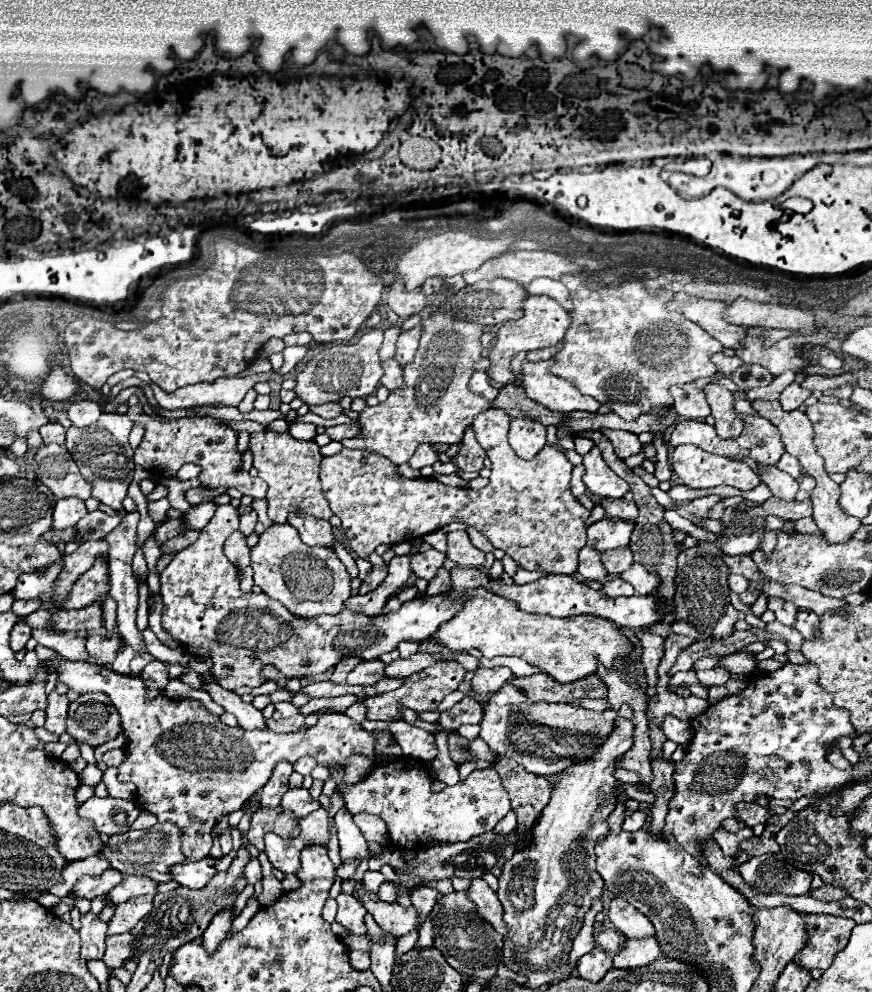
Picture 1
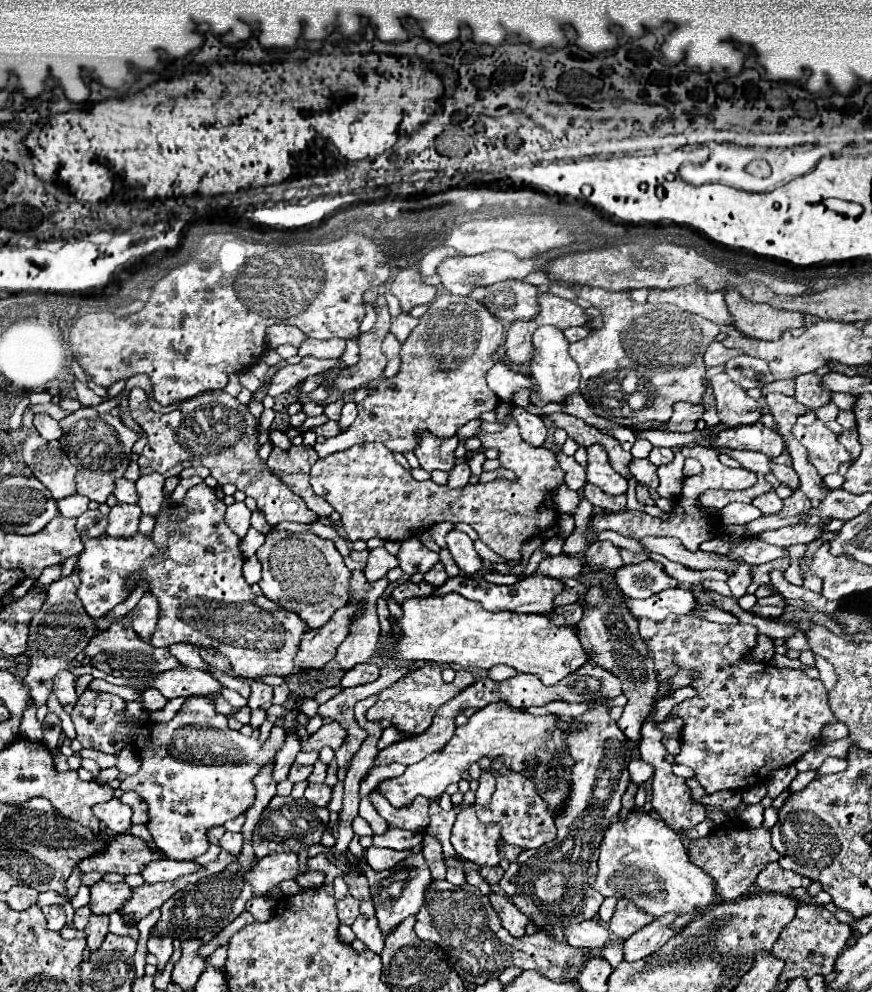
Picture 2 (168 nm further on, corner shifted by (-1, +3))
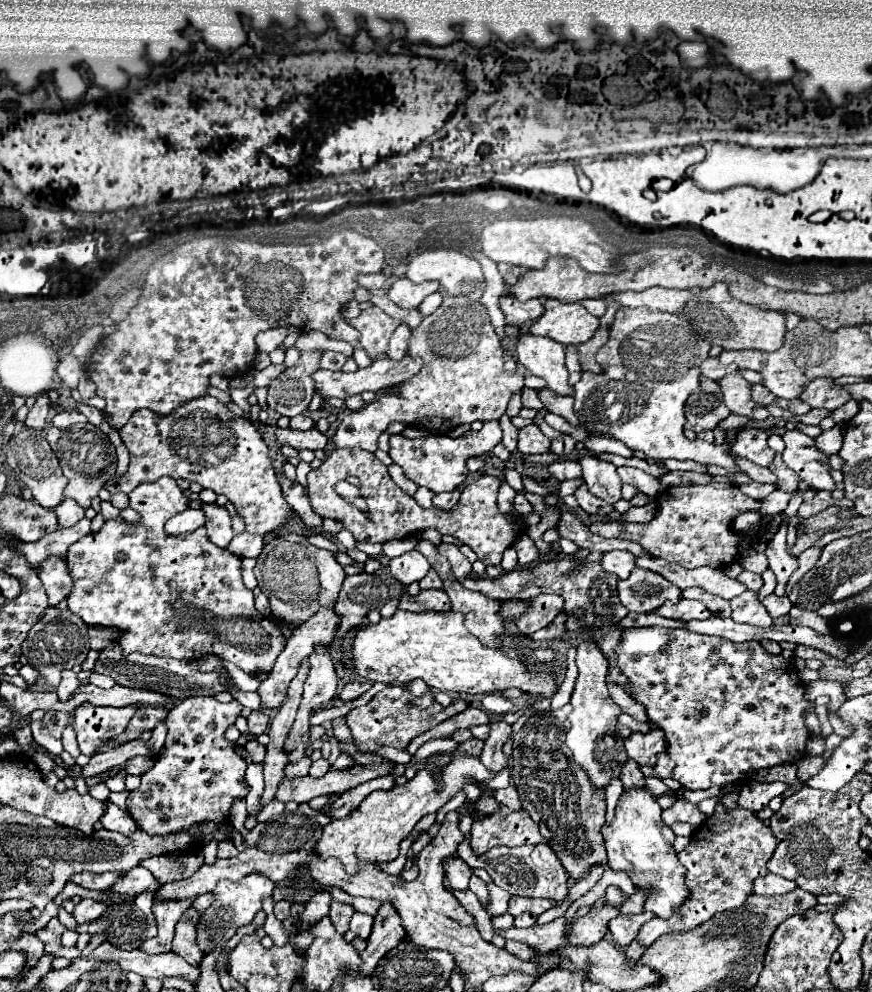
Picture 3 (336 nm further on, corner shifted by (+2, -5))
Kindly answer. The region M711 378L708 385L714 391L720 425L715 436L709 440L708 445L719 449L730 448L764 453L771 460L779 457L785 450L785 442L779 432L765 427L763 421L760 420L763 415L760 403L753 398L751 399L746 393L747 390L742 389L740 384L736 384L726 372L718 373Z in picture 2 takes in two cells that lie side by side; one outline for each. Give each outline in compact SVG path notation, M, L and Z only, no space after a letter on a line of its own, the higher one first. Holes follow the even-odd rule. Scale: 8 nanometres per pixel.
M726 372L711 377L708 385L714 391L716 411L720 417L719 429L734 429L751 425L762 417L762 407L747 395L747 390L736 384Z
M758 420L751 425L740 425L734 429L718 429L708 445L713 448L730 448L764 453L773 460L785 450L785 442L779 432L765 427L763 421Z

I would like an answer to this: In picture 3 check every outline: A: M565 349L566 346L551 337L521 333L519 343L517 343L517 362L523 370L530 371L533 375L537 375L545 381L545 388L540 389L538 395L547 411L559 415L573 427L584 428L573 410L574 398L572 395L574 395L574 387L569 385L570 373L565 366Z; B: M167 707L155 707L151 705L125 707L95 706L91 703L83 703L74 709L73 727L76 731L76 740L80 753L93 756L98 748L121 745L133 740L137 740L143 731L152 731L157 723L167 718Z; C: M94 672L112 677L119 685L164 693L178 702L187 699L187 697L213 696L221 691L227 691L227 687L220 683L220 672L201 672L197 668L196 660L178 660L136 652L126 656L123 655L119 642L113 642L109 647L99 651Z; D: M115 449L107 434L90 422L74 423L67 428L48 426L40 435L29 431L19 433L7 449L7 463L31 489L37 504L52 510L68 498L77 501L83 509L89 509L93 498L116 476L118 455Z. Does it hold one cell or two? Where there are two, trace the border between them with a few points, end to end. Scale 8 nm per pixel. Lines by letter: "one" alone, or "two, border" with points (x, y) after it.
A: two, border (545, 388), (556, 395), (571, 396)
B: two, border (138, 706), (129, 724), (112, 742)
C: one
D: two, border (43, 433), (50, 449), (58, 458), (62, 474), (67, 479), (63, 492), (66, 497)

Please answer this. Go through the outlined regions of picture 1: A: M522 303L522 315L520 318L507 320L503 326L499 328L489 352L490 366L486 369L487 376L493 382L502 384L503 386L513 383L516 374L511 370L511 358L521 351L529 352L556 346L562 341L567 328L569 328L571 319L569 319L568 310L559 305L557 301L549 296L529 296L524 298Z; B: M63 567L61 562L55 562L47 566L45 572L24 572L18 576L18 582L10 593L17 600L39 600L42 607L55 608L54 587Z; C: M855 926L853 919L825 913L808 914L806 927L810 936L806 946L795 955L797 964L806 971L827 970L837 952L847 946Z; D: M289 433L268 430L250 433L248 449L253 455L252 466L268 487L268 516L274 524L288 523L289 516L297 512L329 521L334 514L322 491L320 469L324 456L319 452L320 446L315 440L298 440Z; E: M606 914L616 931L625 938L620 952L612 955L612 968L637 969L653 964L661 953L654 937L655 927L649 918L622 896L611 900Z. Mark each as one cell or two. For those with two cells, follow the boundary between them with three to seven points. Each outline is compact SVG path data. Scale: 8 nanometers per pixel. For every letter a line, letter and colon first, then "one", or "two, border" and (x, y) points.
A: one
B: one
C: one
D: one
E: two, border (653, 936), (639, 938), (625, 939)

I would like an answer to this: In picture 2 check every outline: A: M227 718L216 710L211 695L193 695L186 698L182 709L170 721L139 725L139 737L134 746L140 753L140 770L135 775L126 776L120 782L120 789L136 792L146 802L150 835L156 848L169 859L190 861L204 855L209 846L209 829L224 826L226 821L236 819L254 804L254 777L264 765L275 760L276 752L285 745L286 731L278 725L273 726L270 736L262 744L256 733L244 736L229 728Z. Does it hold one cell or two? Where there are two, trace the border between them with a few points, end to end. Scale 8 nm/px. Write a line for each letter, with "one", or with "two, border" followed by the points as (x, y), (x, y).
A: one

